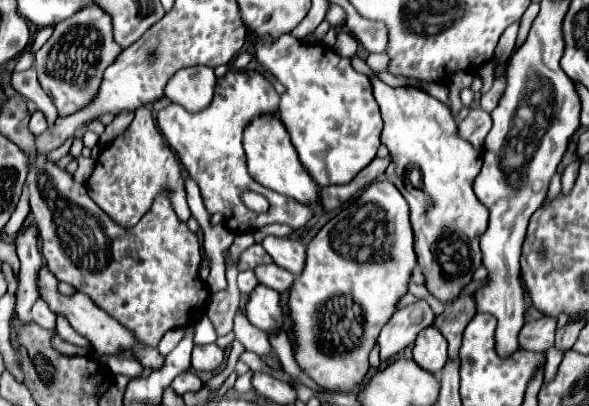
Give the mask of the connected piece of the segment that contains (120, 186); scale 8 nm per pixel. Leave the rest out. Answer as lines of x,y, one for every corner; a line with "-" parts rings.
149,106
137,108
129,128
99,154
95,170
87,180
87,192
103,212
107,212
119,226
125,228
135,226
149,212
155,196
163,192
169,194
171,206
181,222
187,222
191,214
185,200
181,164
159,134

